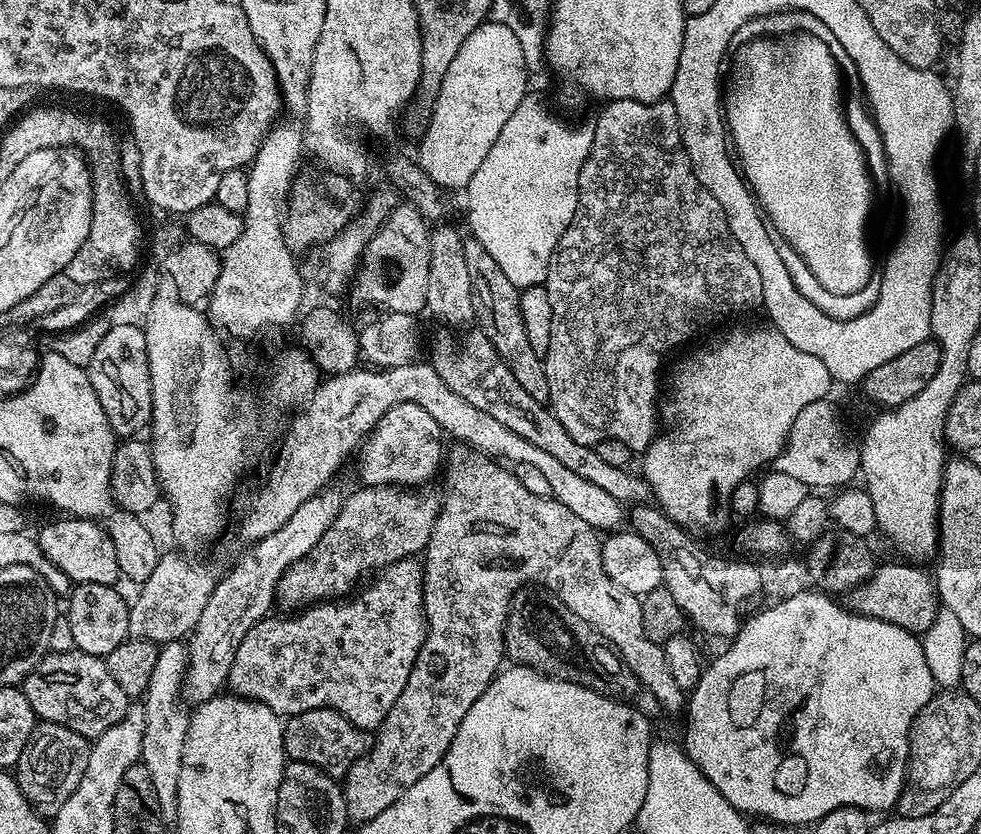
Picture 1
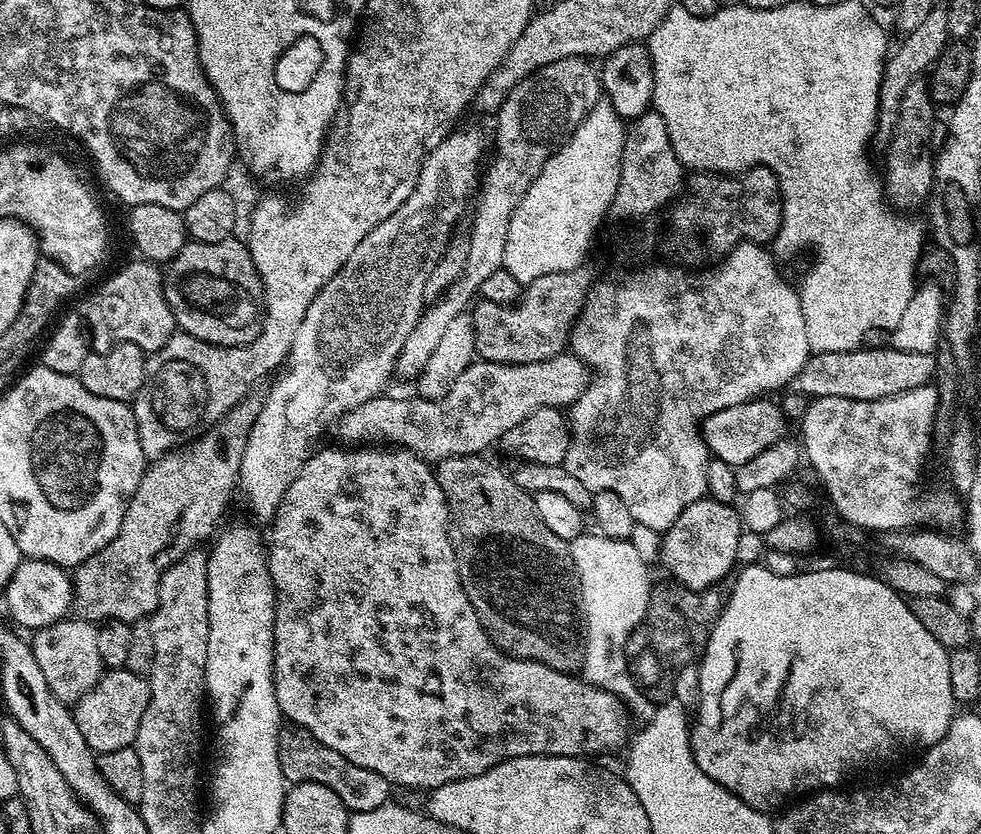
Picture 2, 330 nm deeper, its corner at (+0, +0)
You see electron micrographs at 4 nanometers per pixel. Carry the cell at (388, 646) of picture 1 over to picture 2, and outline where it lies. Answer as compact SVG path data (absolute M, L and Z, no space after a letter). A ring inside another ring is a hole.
M376 446L339 447L326 448L322 452L313 451L309 455L308 461L304 464L304 469L297 474L294 482L290 482L290 490L286 490L284 501L280 504L280 509L276 511L276 518L270 524L270 528L272 528L272 545L270 543L267 545L266 559L268 562L268 573L272 579L272 587L276 590L272 681L274 682L274 690L278 698L281 717L285 721L298 725L300 728L310 730L310 734L314 734L314 738L318 738L318 742L322 742L322 746L330 746L330 750L338 750L338 754L350 758L350 762L354 762L354 766L366 766L366 770L374 770L378 774L382 774L382 778L386 778L389 785L396 786L396 784L401 784L404 788L425 788L425 790L431 790L443 784L454 782L455 780L465 780L471 776L477 776L510 758L518 758L519 756L574 756L577 758L592 758L595 752L608 752L611 748L618 747L620 743L623 745L630 736L630 731L628 732L629 713L626 711L625 705L619 696L615 696L613 692L606 691L605 688L596 688L595 685L588 683L587 680L571 672L559 672L538 660L510 656L489 638L488 632L482 626L482 622L474 610L474 606L470 606L470 598L466 598L466 590L460 581L458 562L452 549L452 538L448 535L448 503L442 494L442 486L436 480L433 465L427 460L421 460L414 453L407 452L405 448L395 446L381 447L381 452L376 449L379 448Z

